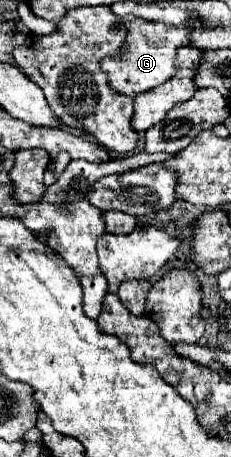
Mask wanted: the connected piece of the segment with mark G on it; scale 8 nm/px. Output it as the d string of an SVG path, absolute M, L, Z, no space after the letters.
M123 18L119 26L127 30L127 46L123 46L123 54L119 54L119 58L103 58L101 66L107 72L111 90L135 98L135 94L161 86L175 74L175 54L179 48L189 44L191 30L187 30L187 26L175 28L161 22L147 22L143 18Z

